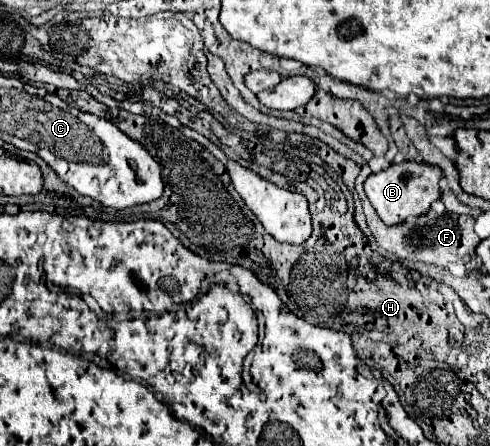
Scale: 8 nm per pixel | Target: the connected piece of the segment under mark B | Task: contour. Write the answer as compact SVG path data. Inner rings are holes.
M416 161L392 163L388 169L380 173L372 173L364 181L364 193L370 199L372 207L376 209L378 217L386 225L396 225L410 215L416 215L416 217L424 215L430 209L430 203L440 199L440 187L438 187L440 177L442 177L442 171L428 163L416 163Z

